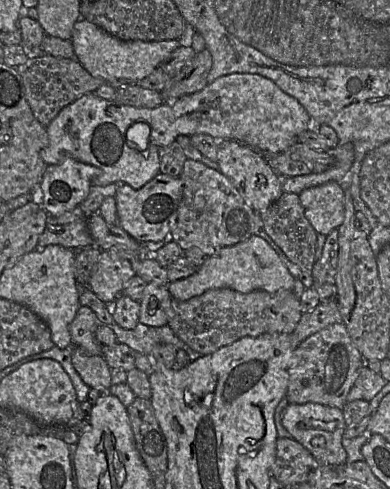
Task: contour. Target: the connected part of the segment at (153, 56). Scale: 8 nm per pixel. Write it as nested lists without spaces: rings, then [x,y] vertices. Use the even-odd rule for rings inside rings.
[[[80,18],[73,27],[71,43],[75,59],[95,78],[105,81],[137,82],[149,76],[159,65],[180,46],[180,41],[122,41],[95,24]]]

